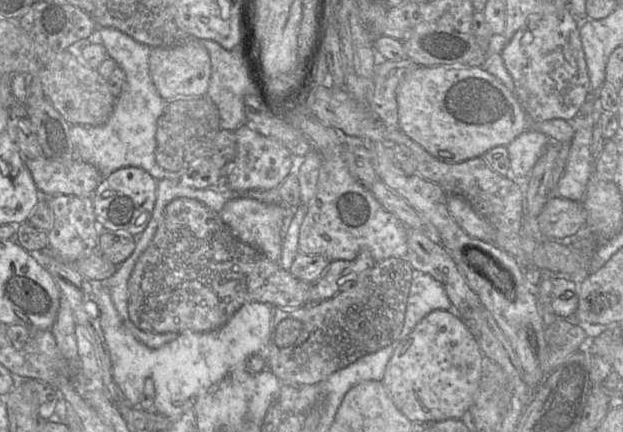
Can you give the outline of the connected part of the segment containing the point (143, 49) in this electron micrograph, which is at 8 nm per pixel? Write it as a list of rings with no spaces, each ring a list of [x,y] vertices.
[[[99,25],[85,43],[103,44],[108,57],[114,59],[125,71],[126,82],[105,124],[101,126],[70,124],[71,138],[74,150],[78,152],[78,159],[96,167],[103,178],[124,167],[138,167],[148,172],[156,181],[179,180],[183,172],[164,170],[157,164],[155,158],[157,121],[167,101],[159,95],[150,75],[149,56],[154,47],[139,43],[114,27]]]

